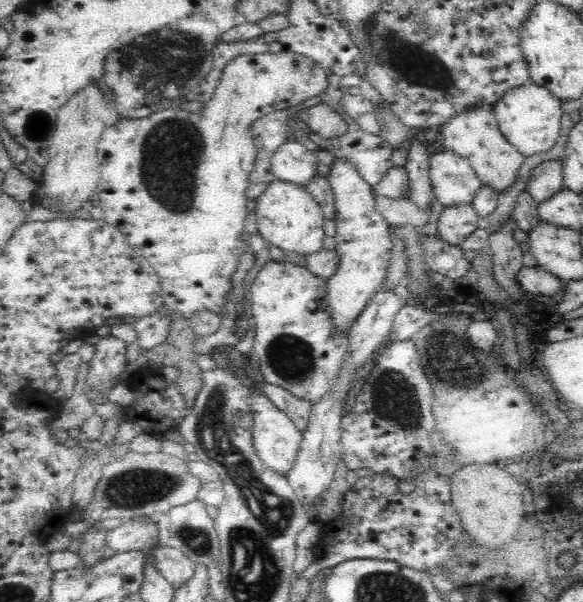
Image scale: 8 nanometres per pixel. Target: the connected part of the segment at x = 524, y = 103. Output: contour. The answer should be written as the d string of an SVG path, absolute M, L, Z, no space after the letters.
M529 81L522 86L511 88L493 106L501 133L525 157L545 153L551 148L559 149L566 129L561 123L561 117L567 107L545 87Z

